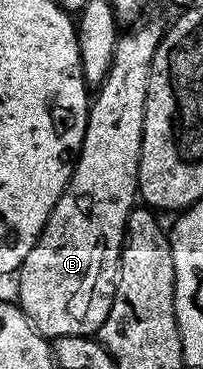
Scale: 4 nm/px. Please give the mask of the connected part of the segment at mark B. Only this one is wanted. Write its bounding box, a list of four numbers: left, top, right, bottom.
[16,20,164,338]

